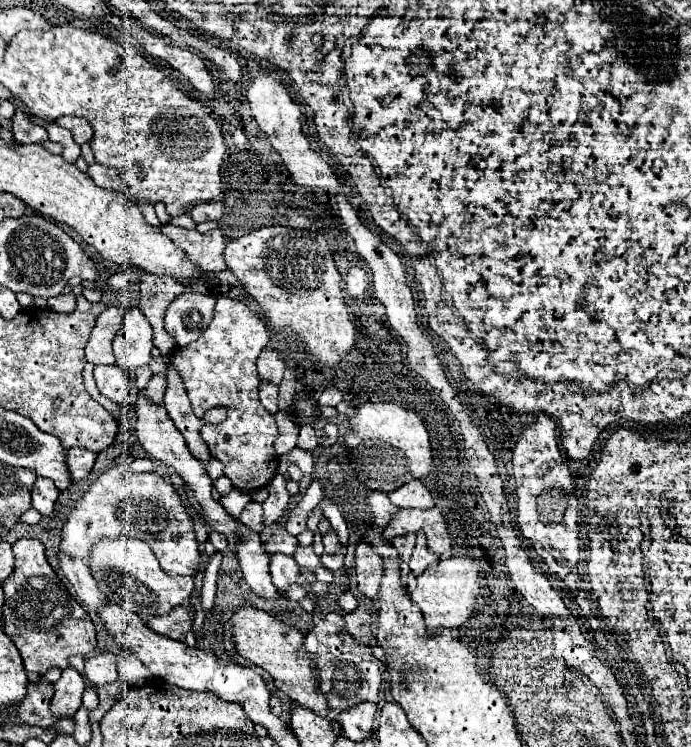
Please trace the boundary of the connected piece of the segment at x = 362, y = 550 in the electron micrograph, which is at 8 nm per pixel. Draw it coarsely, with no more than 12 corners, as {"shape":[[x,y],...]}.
{"shape":[[364,541],[356,545],[356,581],[364,597],[376,599],[382,557]]}

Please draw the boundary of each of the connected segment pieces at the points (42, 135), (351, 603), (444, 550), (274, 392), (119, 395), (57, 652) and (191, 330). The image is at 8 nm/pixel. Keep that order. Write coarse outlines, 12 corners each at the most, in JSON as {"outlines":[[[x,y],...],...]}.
{"outlines":[[[22,109],[12,119],[16,143],[44,143],[46,129]],[[351,592],[339,596],[337,604],[342,611],[351,612],[358,601]],[[436,507],[400,509],[384,529],[396,533],[424,531],[428,549],[446,557],[452,549],[446,521]],[[260,383],[260,401],[278,413],[278,387]],[[96,365],[94,381],[110,401],[124,405],[130,381],[118,365]],[[36,539],[12,545],[4,633],[28,673],[66,669],[96,629]],[[186,291],[164,327],[180,347],[210,325],[216,297]]]}

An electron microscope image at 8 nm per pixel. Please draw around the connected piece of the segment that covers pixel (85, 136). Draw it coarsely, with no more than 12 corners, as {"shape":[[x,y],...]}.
{"shape":[[60,117],[58,125],[78,145],[92,139],[92,127],[82,117]]}

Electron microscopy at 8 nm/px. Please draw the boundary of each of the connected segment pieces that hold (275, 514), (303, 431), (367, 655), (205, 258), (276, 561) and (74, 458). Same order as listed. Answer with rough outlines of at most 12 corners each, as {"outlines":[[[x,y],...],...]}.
{"outlines":[[[276,473],[266,489],[264,521],[276,525],[290,503],[286,477]],[[310,425],[300,427],[298,443],[304,451],[318,447],[316,431]],[[338,613],[306,635],[330,709],[380,701],[380,661]],[[166,223],[164,231],[202,269],[226,269],[222,229],[206,235]],[[284,553],[270,555],[276,589],[298,581],[300,567]],[[74,447],[66,451],[74,481],[86,479],[94,467],[96,453]]]}

